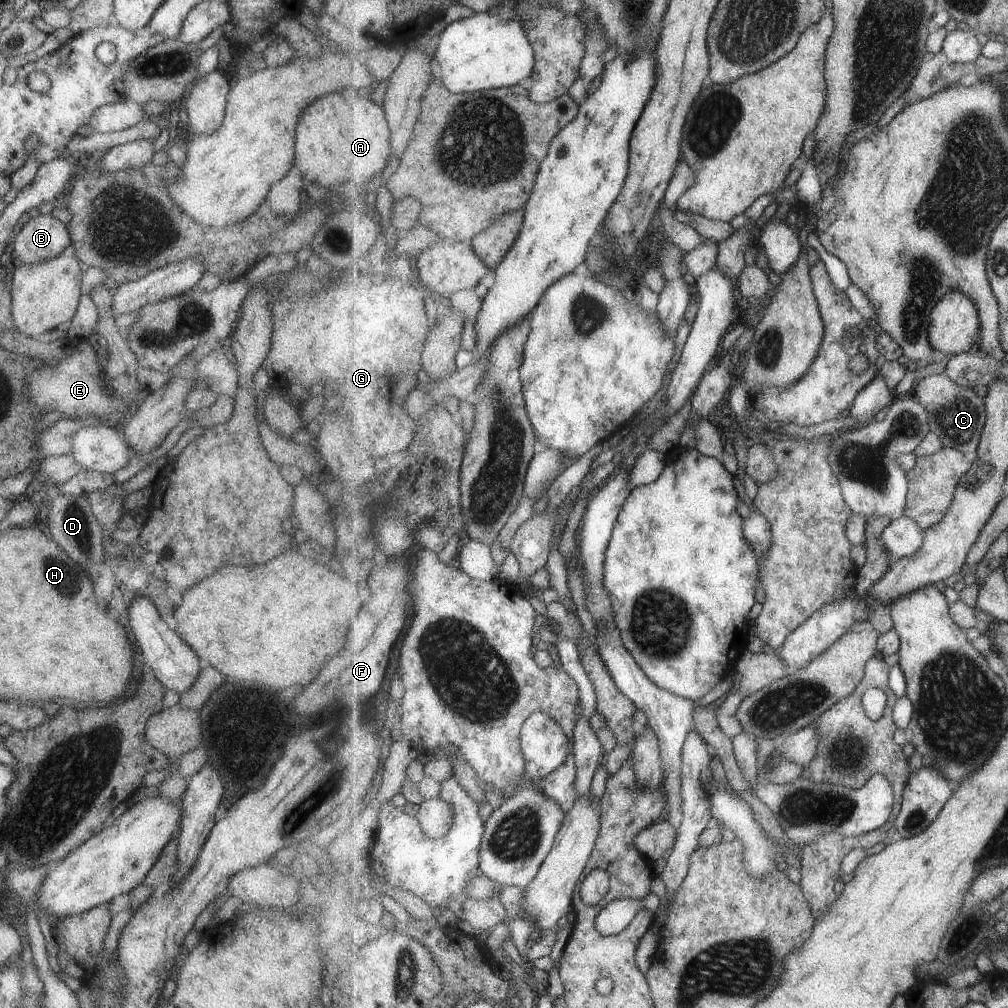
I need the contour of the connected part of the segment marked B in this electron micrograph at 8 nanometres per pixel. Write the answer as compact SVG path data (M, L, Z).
M40 214L23 225L12 244L22 264L32 265L61 255L70 244L70 234L51 214Z

